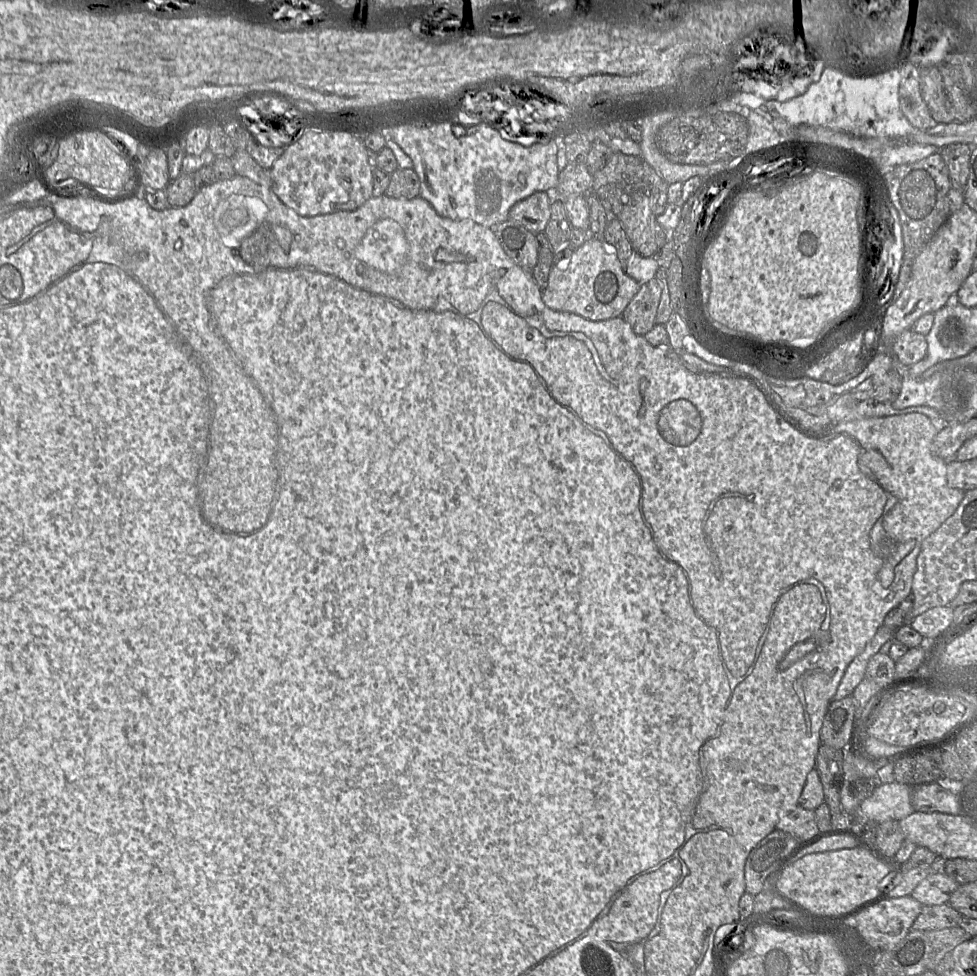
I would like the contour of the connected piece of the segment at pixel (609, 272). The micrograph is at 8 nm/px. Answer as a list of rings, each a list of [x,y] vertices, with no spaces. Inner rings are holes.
[[[590,237],[569,258],[553,263],[548,284],[542,291],[542,300],[552,310],[577,314],[591,321],[601,321],[621,316],[640,286],[623,270],[612,245],[603,237]]]

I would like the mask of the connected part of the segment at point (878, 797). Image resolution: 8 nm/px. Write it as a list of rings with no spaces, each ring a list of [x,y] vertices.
[[[898,782],[879,784],[858,807],[855,823],[901,820],[914,812],[913,786]]]

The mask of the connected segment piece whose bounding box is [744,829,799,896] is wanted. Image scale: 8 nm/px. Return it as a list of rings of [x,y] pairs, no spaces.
[[[775,829],[762,839],[749,853],[744,867],[746,893],[756,896],[766,881],[782,867],[797,848],[795,837]]]

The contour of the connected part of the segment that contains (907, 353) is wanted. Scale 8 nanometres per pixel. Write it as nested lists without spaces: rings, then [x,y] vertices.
[[[910,328],[896,338],[891,347],[891,354],[902,365],[910,367],[925,358],[927,349],[926,336]]]

